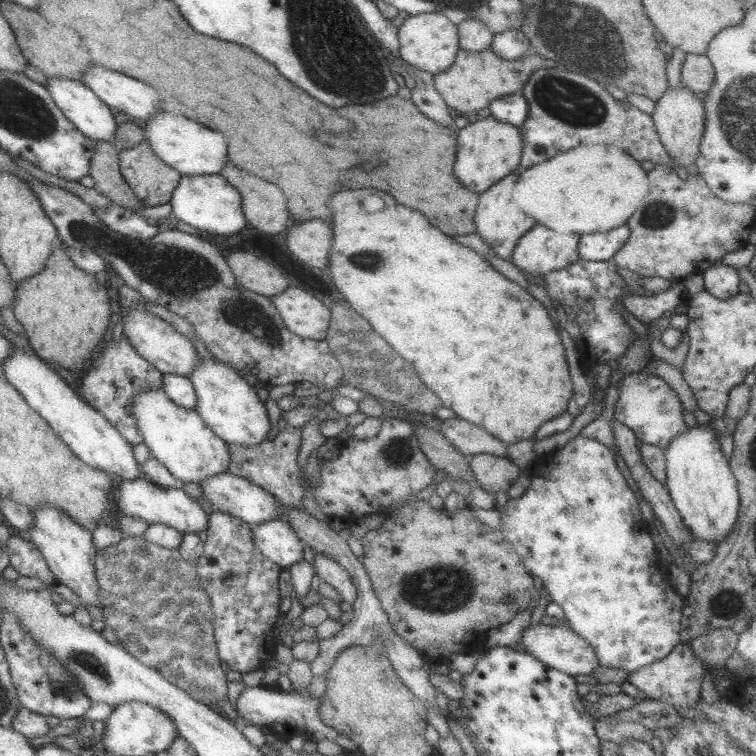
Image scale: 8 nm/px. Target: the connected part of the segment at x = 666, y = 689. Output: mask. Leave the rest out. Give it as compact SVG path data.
M679 643L673 646L667 656L628 673L625 681L641 690L649 700L659 700L659 702L671 704L673 707L699 710L701 701L699 692L703 676L705 676L705 672L702 664L698 658L693 656L689 644Z

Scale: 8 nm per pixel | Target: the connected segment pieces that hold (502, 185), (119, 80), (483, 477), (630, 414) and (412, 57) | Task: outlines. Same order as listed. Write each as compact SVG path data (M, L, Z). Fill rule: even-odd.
M517 170L498 180L489 188L486 188L479 196L474 210L473 224L474 233L483 240L485 244L499 258L509 261L513 248L517 244L522 234L525 234L530 228L536 225L536 222L529 216L523 214L520 208L511 202L511 188L515 186L517 180Z
M101 66L87 67L81 75L80 81L93 91L109 108L116 108L118 112L122 112L128 116L134 116L141 121L150 117L155 111L161 111L160 102L157 100L157 94L155 90L151 90L149 86L125 76L125 74L119 74L119 72L113 72L113 70L107 70L107 68L101 68Z
M476 454L470 457L470 469L479 489L491 495L506 493L510 485L518 481L520 468L509 458L491 454Z
M645 369L628 373L619 381L618 392L613 419L629 428L637 440L665 450L674 436L687 433L679 398L661 378L652 377Z
M435 13L409 15L403 24L398 27L398 54L399 57L415 68L437 74L452 66L455 55L459 52L457 27L445 16Z

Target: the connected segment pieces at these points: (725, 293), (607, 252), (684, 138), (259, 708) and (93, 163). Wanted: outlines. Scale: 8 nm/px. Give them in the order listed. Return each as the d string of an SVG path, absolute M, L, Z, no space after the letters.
M716 264L701 273L704 290L717 300L729 300L739 293L739 277L735 267Z
M617 226L605 234L583 234L578 240L578 255L581 260L610 261L629 233L627 226Z
M668 88L654 104L652 118L656 133L665 152L672 158L672 164L683 168L691 166L696 161L699 143L704 127L704 110L702 100L695 97L695 92L688 88Z
M261 685L245 686L235 700L235 710L247 725L266 726L285 741L292 736L300 736L304 741L314 743L317 743L321 738L327 738L335 741L343 752L360 752L360 748L352 740L349 740L348 736L343 736L318 719L316 708L320 702L319 698L311 699L311 697L308 697L306 688L300 688L300 690L291 688L290 691L283 692L276 686L272 688L265 688Z
M95 141L95 152L89 161L88 175L94 181L93 189L110 199L111 203L136 210L144 208L118 169L118 152L109 141Z

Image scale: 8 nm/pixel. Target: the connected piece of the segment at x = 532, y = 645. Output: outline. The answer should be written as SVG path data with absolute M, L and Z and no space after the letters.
M540 620L535 626L527 626L518 640L517 648L523 646L524 652L533 656L543 664L554 668L555 670L564 672L571 676L577 674L588 674L598 666L598 660L593 652L593 648L589 646L586 640L577 636L575 632L566 626L545 626Z

